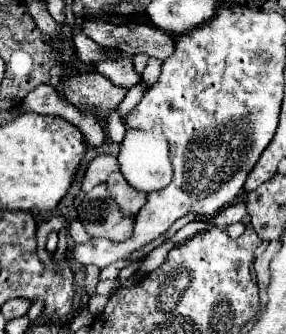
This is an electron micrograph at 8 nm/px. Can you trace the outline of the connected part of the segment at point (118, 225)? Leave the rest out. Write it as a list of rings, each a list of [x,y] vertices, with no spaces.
[[[106,185],[94,187],[78,205],[78,219],[92,237],[106,237],[114,243],[126,241],[134,231],[134,217],[120,215],[116,203],[112,203]]]

